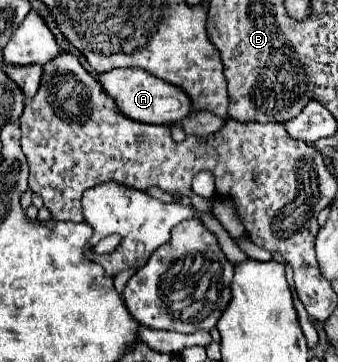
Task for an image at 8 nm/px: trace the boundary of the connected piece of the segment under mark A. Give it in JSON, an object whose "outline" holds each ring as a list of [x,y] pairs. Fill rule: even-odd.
{"outline":[[[139,67],[107,71],[99,75],[97,81],[103,87],[103,91],[107,91],[107,95],[119,105],[119,113],[123,113],[125,117],[131,117],[133,121],[143,121],[151,125],[169,125],[171,121],[185,119],[191,109],[191,101],[181,89],[173,87],[171,83],[161,81],[159,77]]]}

